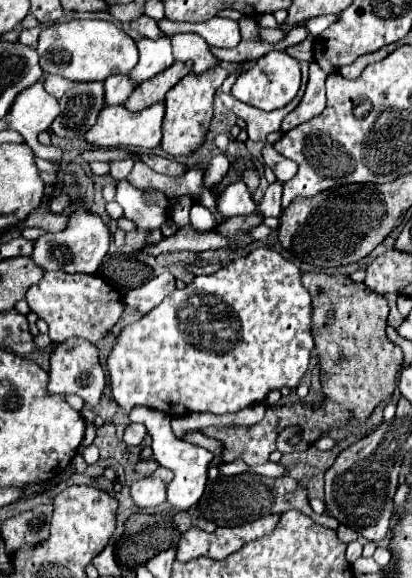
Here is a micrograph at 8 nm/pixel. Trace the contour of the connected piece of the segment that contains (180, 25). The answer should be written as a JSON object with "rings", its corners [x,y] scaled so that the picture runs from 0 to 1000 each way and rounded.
{"rings":[[[405,31],[386,35],[396,55],[473,55],[483,59],[507,80],[527,83],[570,83],[585,69],[575,38],[556,31],[517,31],[498,38],[415,38]]]}

